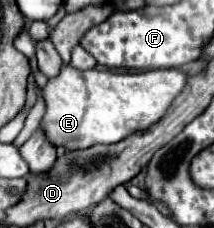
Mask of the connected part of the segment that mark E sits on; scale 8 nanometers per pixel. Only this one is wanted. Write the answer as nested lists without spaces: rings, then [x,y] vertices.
[[[65,64],[57,78],[51,78],[43,90],[47,112],[41,120],[47,138],[65,150],[83,150],[93,144],[121,142],[135,132],[149,130],[169,112],[173,100],[189,80],[183,70],[149,72],[111,72],[111,70],[75,70]]]

